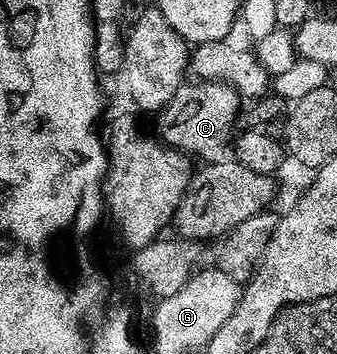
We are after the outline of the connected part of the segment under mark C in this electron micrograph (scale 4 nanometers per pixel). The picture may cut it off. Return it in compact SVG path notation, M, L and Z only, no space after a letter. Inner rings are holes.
M200 79L193 83L180 85L172 100L158 113L158 139L203 164L232 159L235 115L239 112L240 95L231 85L219 80Z

